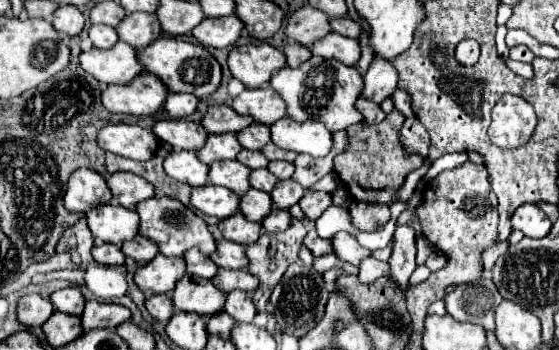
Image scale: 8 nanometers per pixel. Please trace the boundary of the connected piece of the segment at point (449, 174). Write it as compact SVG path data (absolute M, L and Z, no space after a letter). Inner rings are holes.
M466 162L464 166L444 170L432 179L427 188L416 214L420 218L424 236L430 240L430 244L446 254L448 262L442 269L431 272L425 281L409 285L405 296L412 320L424 320L428 304L444 299L448 286L482 278L482 252L488 246L494 246L498 240L496 194L490 188L484 166Z

